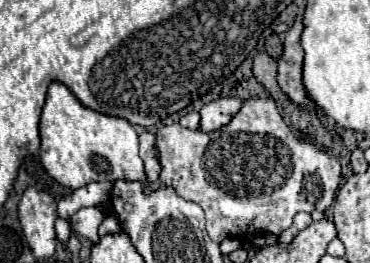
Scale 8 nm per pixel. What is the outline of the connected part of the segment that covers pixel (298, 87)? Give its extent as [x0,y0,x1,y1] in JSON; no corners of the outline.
[277,21,315,109]

